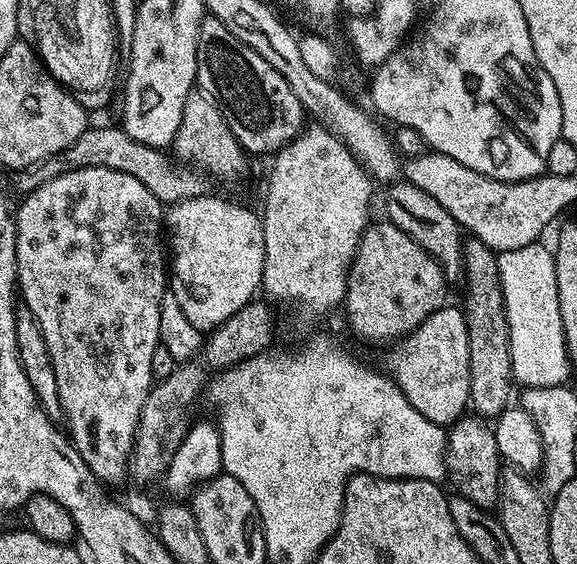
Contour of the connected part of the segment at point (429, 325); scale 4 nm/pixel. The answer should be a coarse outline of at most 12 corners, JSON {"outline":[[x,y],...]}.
{"outline":[[442,305],[392,348],[386,369],[442,426],[471,400],[470,336]]}

